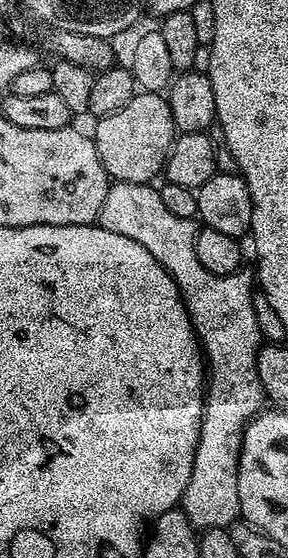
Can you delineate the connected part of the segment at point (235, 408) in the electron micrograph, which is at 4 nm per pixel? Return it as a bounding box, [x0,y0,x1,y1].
[97,183,264,529]

